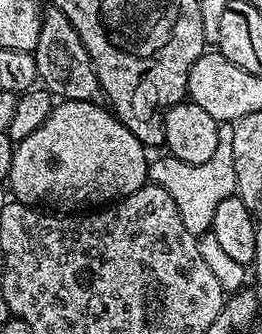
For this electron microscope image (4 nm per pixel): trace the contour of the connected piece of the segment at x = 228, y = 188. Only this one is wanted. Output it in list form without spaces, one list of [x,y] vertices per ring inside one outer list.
[[[224,124],[218,132],[218,149],[214,151],[214,156],[210,156],[210,160],[206,160],[206,164],[186,164],[171,156],[151,159],[148,182],[153,186],[166,188],[166,192],[174,196],[174,204],[178,204],[178,212],[182,216],[182,224],[186,224],[186,232],[197,236],[209,233],[214,220],[214,210],[218,208],[218,204],[235,195],[233,144],[232,126]]]

